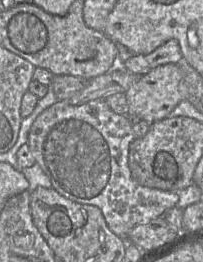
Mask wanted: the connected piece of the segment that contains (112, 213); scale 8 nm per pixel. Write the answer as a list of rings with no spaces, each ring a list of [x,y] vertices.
[[[105,99],[82,105],[62,100],[38,115],[29,130],[27,144],[35,163],[47,175],[54,190],[73,202],[98,207],[110,230],[128,242],[128,235],[135,226],[162,216],[179,203],[177,192],[147,188],[134,181],[129,168],[129,148],[134,140],[135,133],[129,118],[112,111]]]

